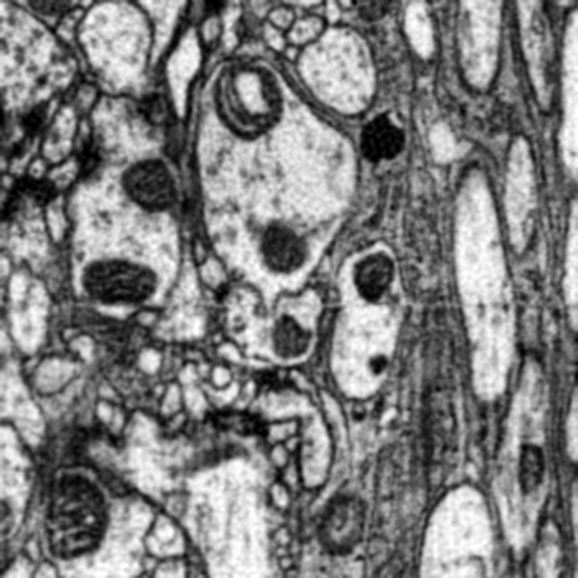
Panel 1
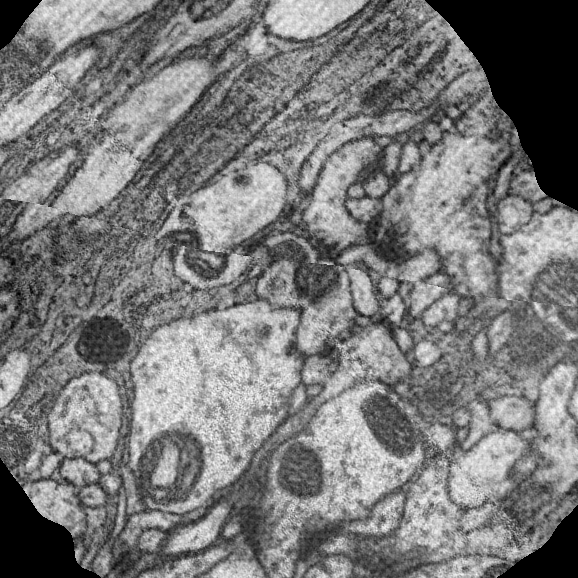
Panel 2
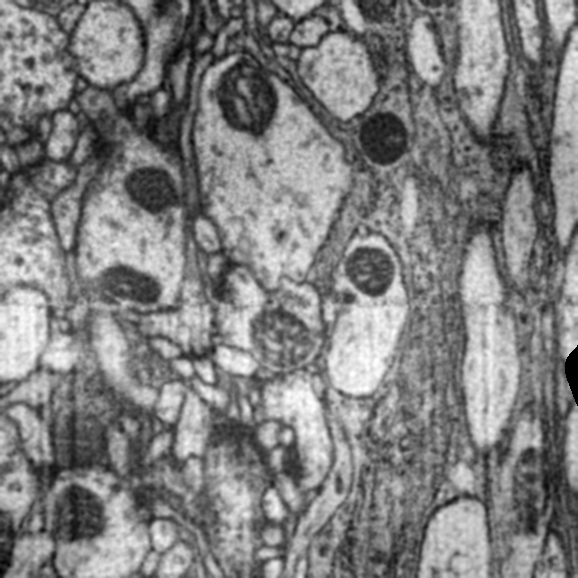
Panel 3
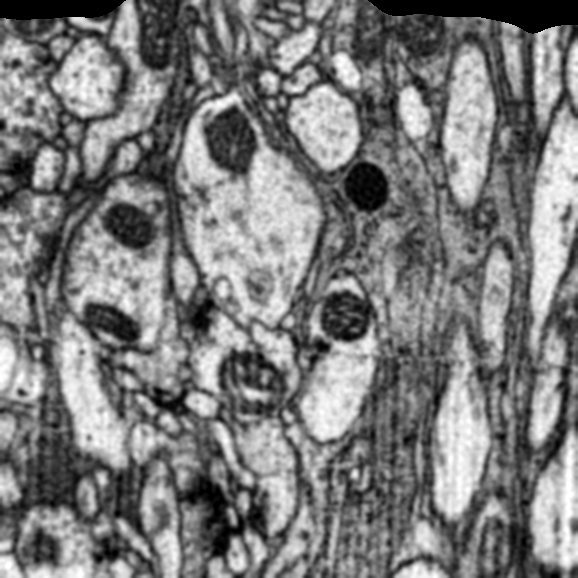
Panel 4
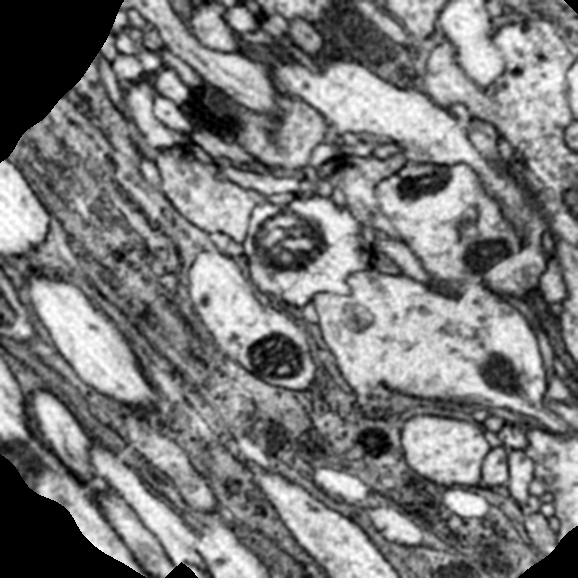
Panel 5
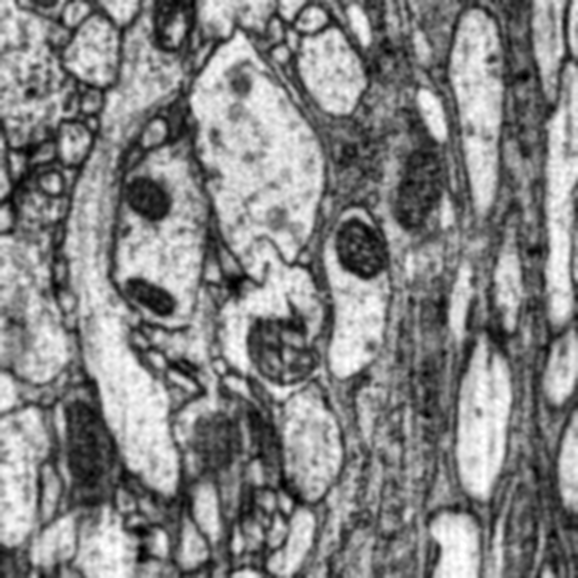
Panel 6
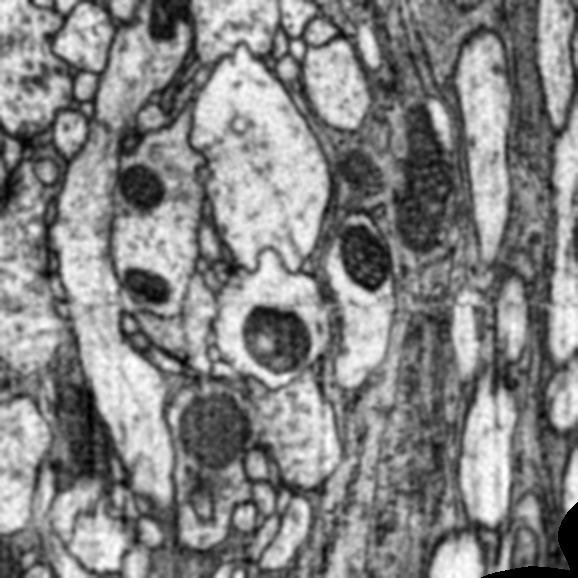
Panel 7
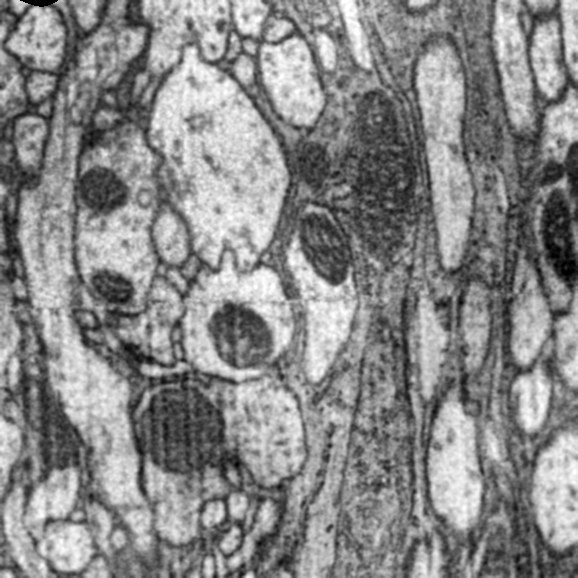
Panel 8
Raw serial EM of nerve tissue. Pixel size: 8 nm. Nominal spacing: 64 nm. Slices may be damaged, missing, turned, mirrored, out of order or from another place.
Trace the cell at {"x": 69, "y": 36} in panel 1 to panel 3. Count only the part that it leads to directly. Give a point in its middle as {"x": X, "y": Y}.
{"x": 72, "y": 14}

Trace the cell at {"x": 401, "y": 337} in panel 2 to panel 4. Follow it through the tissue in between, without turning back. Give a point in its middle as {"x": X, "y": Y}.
{"x": 127, "y": 380}

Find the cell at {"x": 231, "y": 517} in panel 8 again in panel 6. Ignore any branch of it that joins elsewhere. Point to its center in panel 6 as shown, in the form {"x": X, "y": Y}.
{"x": 266, "y": 499}

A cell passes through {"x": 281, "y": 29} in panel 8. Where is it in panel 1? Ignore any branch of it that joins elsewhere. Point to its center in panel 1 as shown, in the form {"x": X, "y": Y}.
{"x": 304, "y": 30}

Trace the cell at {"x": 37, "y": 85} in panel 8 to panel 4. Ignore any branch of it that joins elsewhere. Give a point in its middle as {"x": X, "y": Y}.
{"x": 74, "y": 134}

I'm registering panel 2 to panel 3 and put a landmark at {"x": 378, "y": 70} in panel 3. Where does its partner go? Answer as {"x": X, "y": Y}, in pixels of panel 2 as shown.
{"x": 59, "y": 392}

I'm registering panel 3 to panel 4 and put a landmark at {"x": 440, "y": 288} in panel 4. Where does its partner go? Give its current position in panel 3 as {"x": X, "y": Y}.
{"x": 462, "y": 234}

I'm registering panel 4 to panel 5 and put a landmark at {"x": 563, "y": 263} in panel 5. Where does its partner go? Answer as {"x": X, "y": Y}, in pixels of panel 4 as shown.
{"x": 107, "y": 167}

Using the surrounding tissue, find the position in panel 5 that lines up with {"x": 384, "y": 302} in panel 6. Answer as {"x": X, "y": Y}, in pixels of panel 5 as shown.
{"x": 225, "y": 338}

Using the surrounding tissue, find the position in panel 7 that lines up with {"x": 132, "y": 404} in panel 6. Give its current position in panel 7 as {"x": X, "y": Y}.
{"x": 126, "y": 392}

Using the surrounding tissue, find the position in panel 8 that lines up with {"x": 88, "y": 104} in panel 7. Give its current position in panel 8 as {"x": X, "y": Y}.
{"x": 45, "y": 107}

